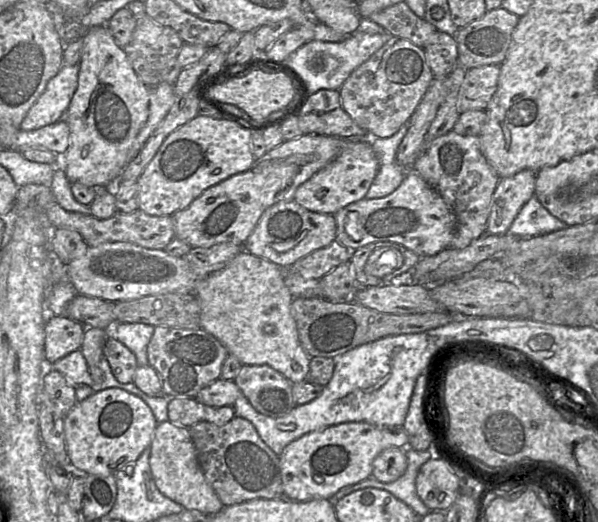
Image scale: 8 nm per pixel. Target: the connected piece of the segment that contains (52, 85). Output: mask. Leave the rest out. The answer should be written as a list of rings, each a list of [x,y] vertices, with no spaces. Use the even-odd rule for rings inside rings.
[[[79,63],[73,66],[62,65],[58,73],[51,78],[36,102],[25,115],[20,128],[35,130],[59,120],[68,110],[78,85]]]

